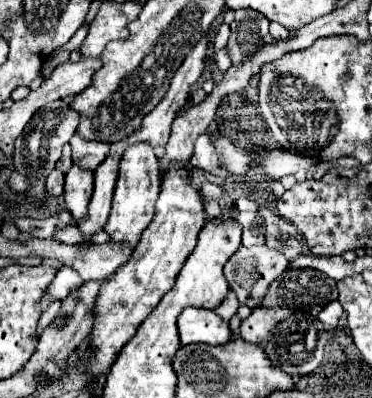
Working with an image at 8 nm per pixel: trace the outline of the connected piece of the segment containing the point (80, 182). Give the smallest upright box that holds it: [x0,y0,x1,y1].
[65,165,93,223]

